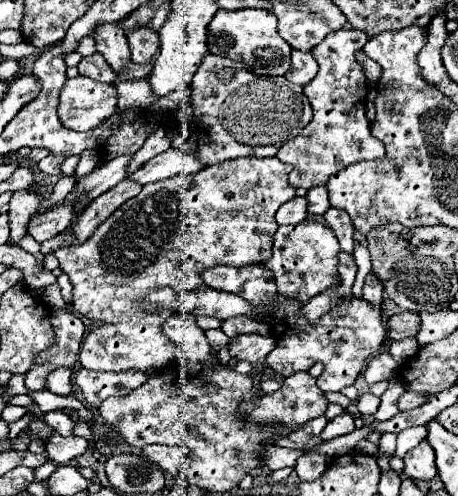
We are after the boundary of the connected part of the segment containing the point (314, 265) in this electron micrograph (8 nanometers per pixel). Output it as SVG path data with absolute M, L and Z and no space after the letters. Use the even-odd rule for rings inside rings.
M304 220L300 224L280 226L274 234L274 252L264 266L274 272L278 294L284 298L296 298L308 302L312 296L332 288L338 282L338 254L340 244L334 232L316 220Z

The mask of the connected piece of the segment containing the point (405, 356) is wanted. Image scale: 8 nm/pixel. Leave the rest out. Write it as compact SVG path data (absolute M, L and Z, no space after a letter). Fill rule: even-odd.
M406 338L406 340L400 340L400 342L392 342L390 344L390 354L392 358L398 362L398 364L404 364L408 362L410 358L414 358L418 352L418 344L414 338Z

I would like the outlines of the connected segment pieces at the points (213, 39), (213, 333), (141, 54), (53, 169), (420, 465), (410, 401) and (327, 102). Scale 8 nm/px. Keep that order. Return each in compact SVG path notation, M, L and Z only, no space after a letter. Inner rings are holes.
M240 10L240 12L216 12L208 26L208 50L216 56L224 56L234 62L242 62L246 70L258 76L280 76L290 68L290 44L276 32L276 16L268 10Z
M206 330L206 338L208 338L214 354L218 354L218 350L230 342L222 330Z
M134 28L126 36L128 36L130 50L132 50L132 62L144 64L144 62L150 60L152 54L156 54L160 40L158 40L158 34L154 30L150 30L150 28Z
M46 156L44 160L38 162L38 168L44 172L44 174L50 174L50 176L60 176L60 166L64 162L64 156Z
M422 440L416 448L404 456L404 474L412 480L432 480L436 476L436 456L428 440Z
M406 390L406 392L398 398L398 410L410 410L410 408L416 408L416 406L420 406L422 402L426 402L422 396L418 396L418 394L412 392L412 390Z
M356 28L336 30L316 48L312 48L314 58L320 64L318 74L304 86L304 94L308 96L314 116L310 124L296 136L286 142L276 158L284 164L292 166L290 184L294 188L312 188L318 184L326 184L328 178L346 166L358 160L378 160L384 156L384 144L372 136L370 120L366 118L366 94L368 82L362 64L356 60L356 52L364 48L368 36Z

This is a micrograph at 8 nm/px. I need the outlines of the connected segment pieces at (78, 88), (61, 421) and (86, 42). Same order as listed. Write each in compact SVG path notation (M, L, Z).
M86 76L70 78L60 96L68 96L68 100L62 100L60 104L76 104L74 112L100 112L100 120L110 118L118 110L114 86Z
M48 412L44 414L44 420L48 420L48 424L52 424L60 436L72 436L72 430L76 426L76 422L64 412Z
M92 34L84 36L84 38L78 42L78 46L76 46L76 52L80 52L82 56L88 56L88 54L94 54L94 52L96 52L96 42L94 42Z

